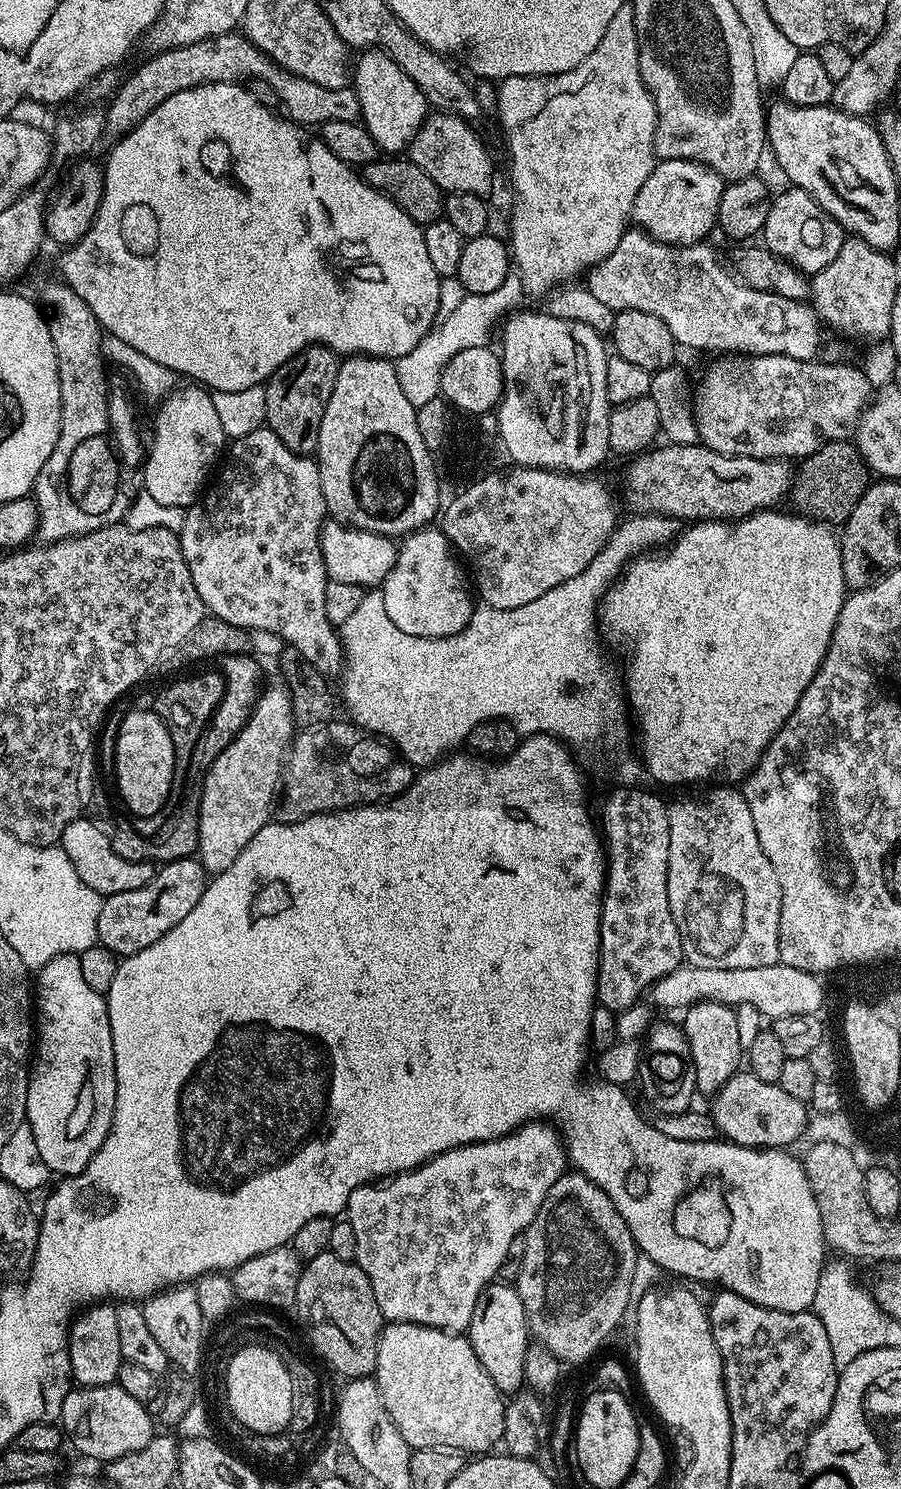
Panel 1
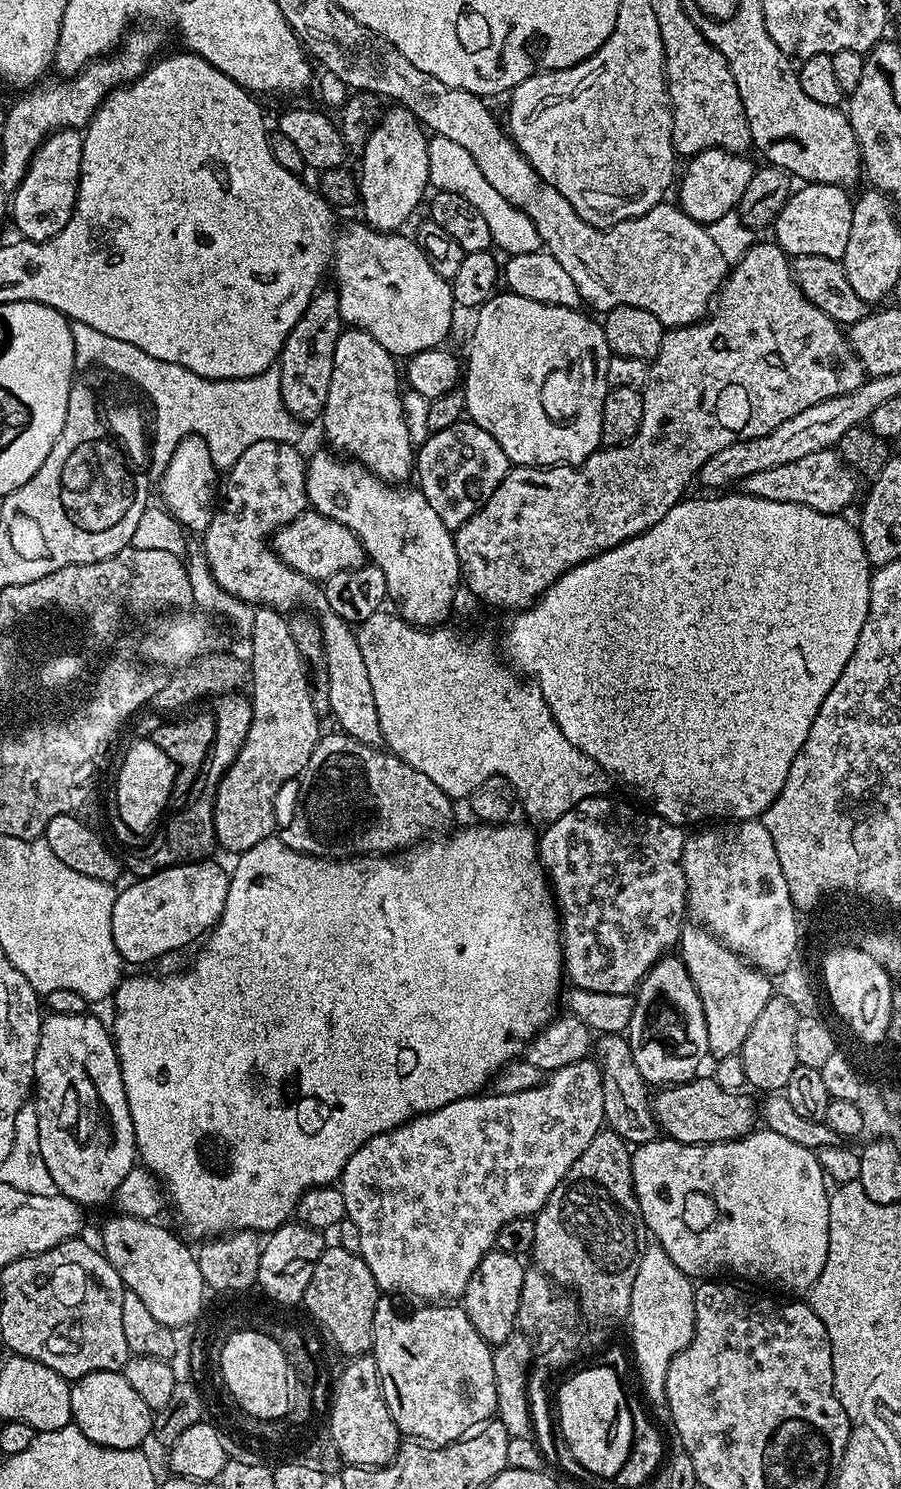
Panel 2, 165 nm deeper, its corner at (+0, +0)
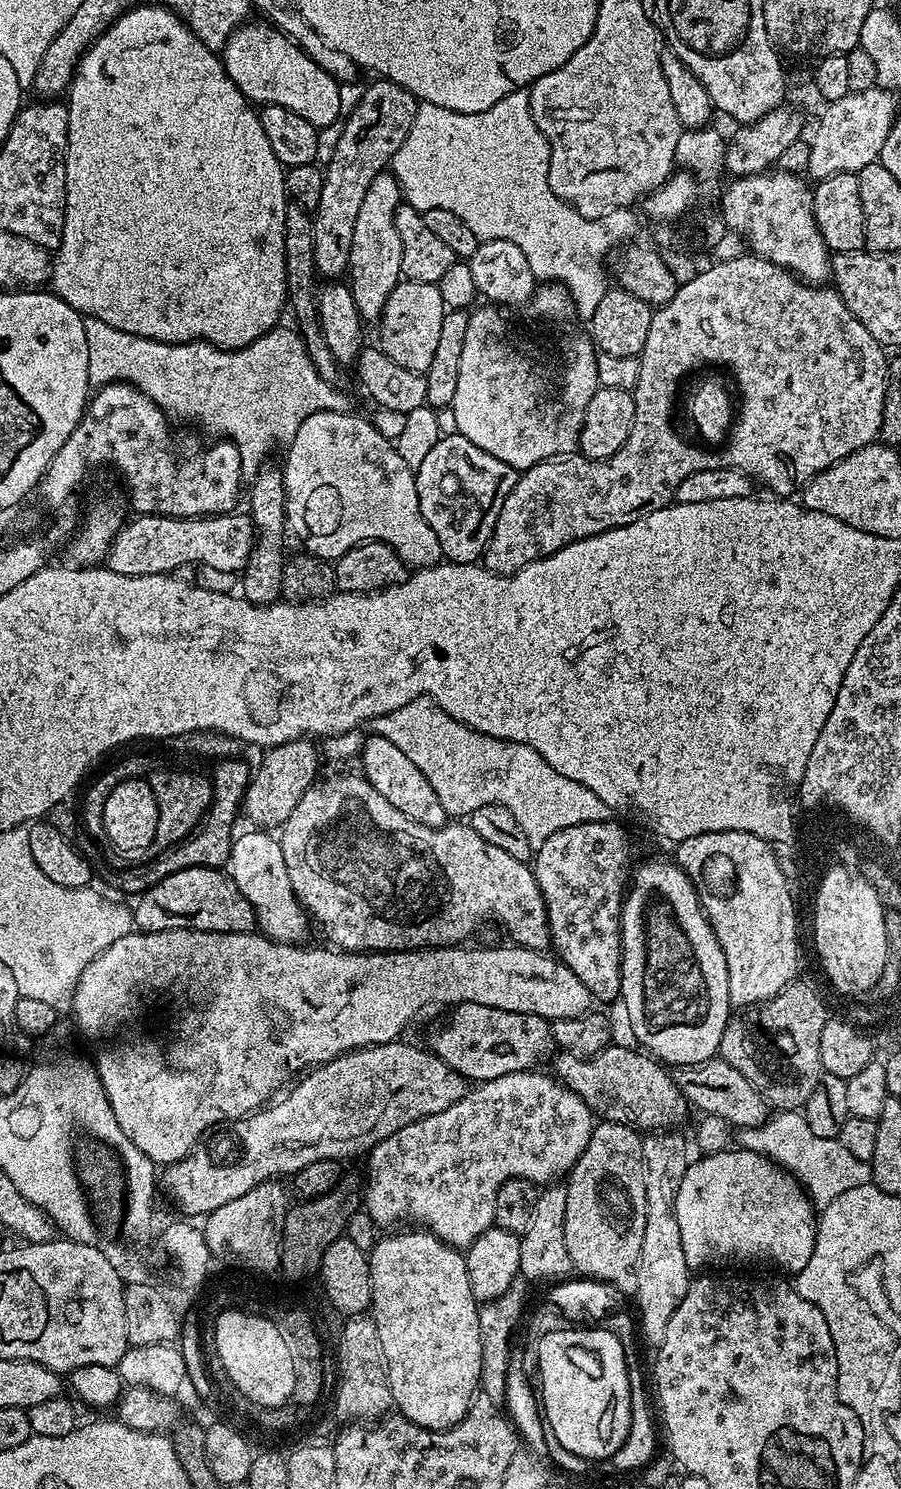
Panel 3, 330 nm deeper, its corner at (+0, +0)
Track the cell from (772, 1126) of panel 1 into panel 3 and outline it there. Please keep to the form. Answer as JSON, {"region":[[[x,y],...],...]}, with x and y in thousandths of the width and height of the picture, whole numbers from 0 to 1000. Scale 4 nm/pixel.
{"region":[[[676,702],[651,711],[637,706],[623,706],[623,709],[616,710],[616,725],[642,735],[667,753],[686,754],[707,759],[746,759],[755,756],[750,755],[762,751],[766,742],[738,715],[705,703],[684,703]]]}

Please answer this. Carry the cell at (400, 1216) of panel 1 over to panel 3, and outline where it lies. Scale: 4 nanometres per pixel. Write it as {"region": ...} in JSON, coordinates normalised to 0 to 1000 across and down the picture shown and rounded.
{"region":[[[587,719],[562,721],[557,724],[538,725],[525,730],[512,739],[504,740],[504,743],[499,743],[499,745],[491,745],[491,748],[477,748],[477,751],[468,751],[464,754],[455,754],[455,756],[446,756],[446,759],[433,762],[433,764],[420,767],[420,770],[415,770],[412,774],[407,774],[408,795],[406,792],[402,798],[403,813],[411,815],[411,818],[417,822],[418,825],[431,826],[436,823],[448,823],[465,823],[467,825],[479,827],[501,838],[518,839],[531,831],[531,829],[535,829],[541,825],[547,824],[548,805],[553,805],[553,799],[563,792],[579,791],[596,797],[607,797],[620,793],[623,790],[634,787],[635,784],[642,780],[642,778],[650,772],[650,770],[657,764],[659,748],[653,745],[650,740],[646,740],[646,737],[642,737],[642,735],[633,733],[627,728],[615,727],[612,722],[608,723],[603,723],[599,719]]]}

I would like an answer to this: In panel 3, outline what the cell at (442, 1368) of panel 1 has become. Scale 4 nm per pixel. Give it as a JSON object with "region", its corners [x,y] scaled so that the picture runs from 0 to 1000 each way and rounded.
{"region":[[[440,826],[423,829],[408,842],[413,862],[411,886],[417,889],[424,901],[435,942],[443,950],[469,959],[487,960],[508,956],[518,950],[533,931],[533,878],[522,866],[522,856],[517,856],[515,845],[512,839],[501,838],[474,826]]]}

